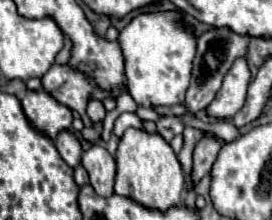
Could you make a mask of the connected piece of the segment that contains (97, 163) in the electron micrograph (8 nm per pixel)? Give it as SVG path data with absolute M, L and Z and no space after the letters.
M93 145L89 151L83 153L83 167L89 173L95 193L101 197L111 197L113 195L113 181L115 181L113 155L107 149Z

